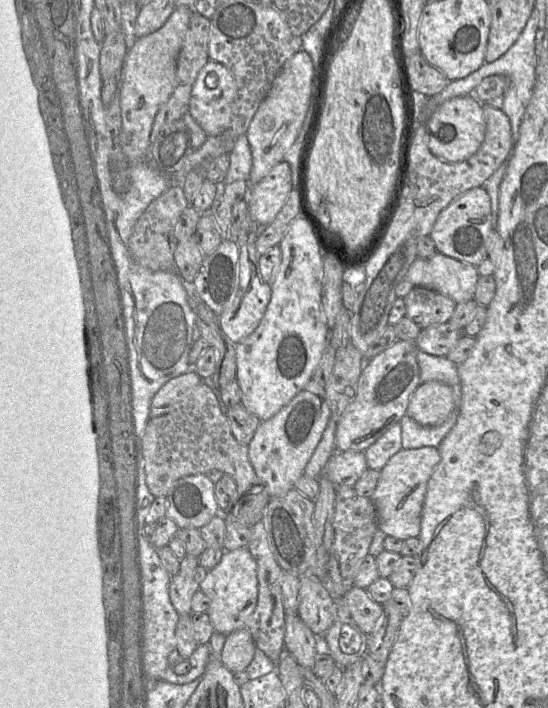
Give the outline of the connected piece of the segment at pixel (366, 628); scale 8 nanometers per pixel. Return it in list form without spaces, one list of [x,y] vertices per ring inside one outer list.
[[[353,585],[344,596],[345,604],[356,625],[366,635],[372,634],[383,615],[383,605],[371,599],[366,589]]]

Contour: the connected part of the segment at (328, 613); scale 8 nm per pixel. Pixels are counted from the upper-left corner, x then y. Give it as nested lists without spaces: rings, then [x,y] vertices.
[[[313,575],[301,576],[297,614],[306,626],[321,637],[331,628],[335,613],[335,601],[324,583]]]

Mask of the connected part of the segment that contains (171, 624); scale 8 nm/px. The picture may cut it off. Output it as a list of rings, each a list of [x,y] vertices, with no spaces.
[[[140,535],[139,543],[143,603],[143,658],[146,676],[150,680],[164,680],[176,684],[190,683],[203,675],[212,654],[211,648],[209,644],[198,645],[195,652],[184,659],[190,665],[190,671],[186,675],[176,674],[168,664],[168,656],[177,645],[176,628],[180,618],[169,596],[172,575],[163,567],[157,549],[144,538],[144,535]]]

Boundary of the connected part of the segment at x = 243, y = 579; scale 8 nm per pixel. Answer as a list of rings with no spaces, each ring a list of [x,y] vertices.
[[[247,548],[225,551],[220,562],[205,574],[198,575],[199,588],[210,600],[208,615],[214,631],[223,635],[246,628],[258,599],[257,564]]]

